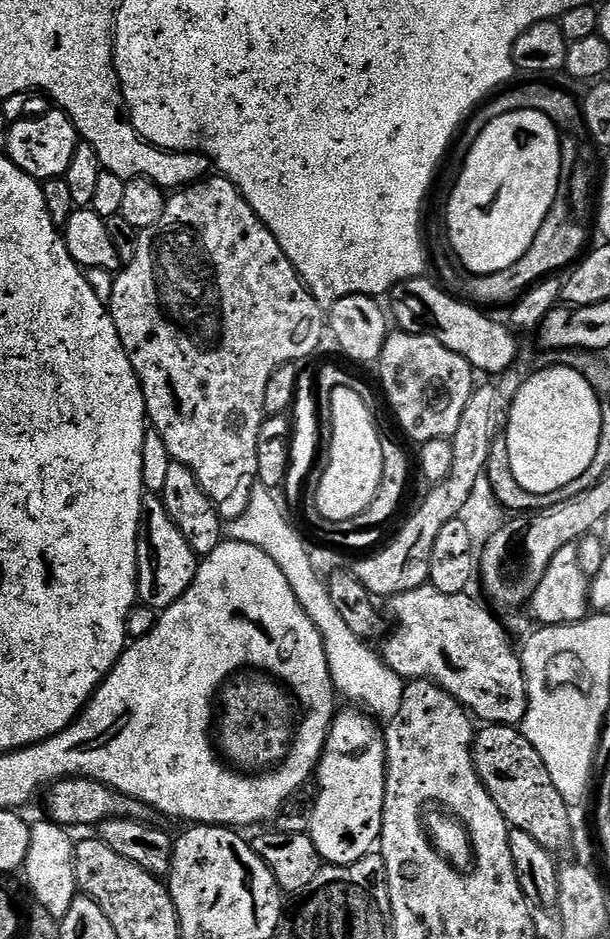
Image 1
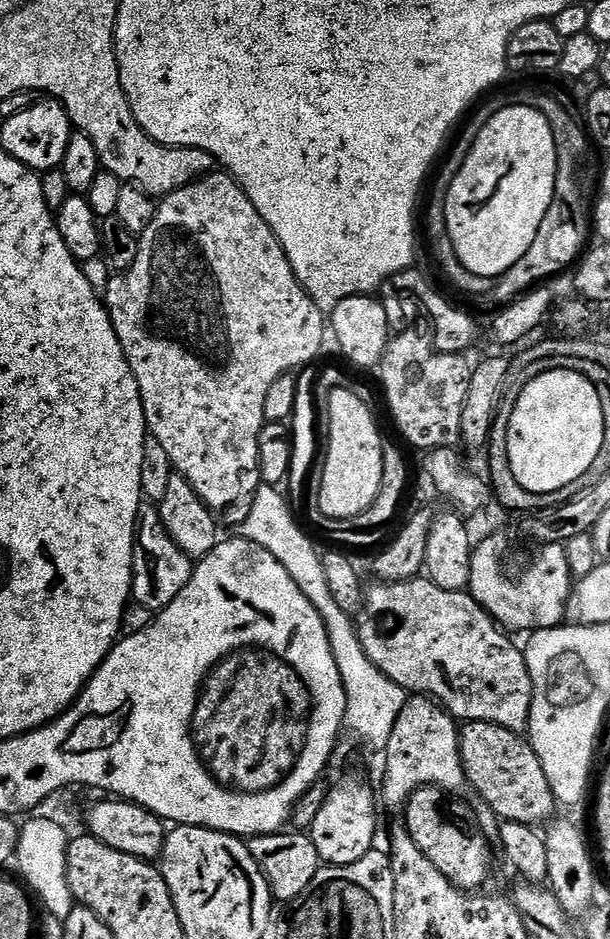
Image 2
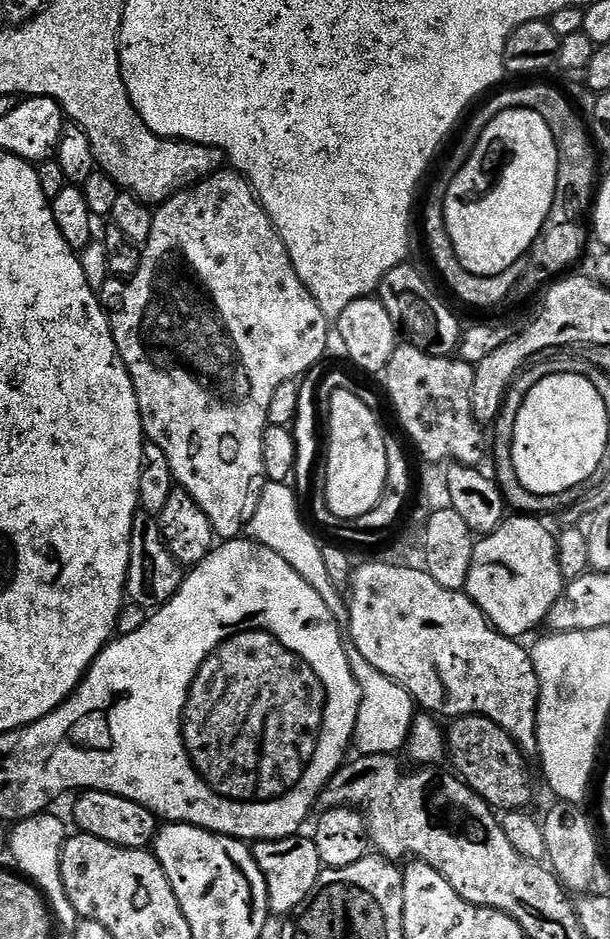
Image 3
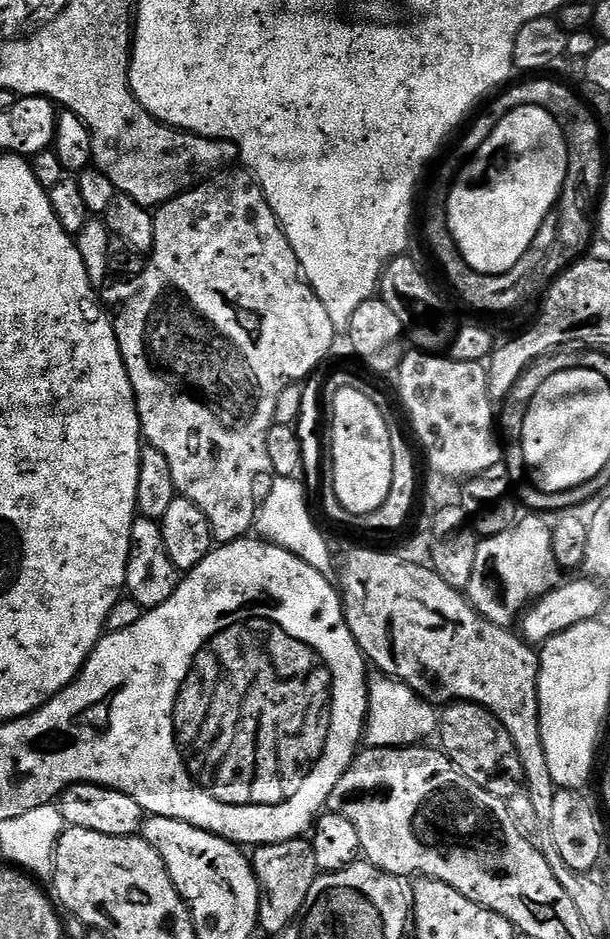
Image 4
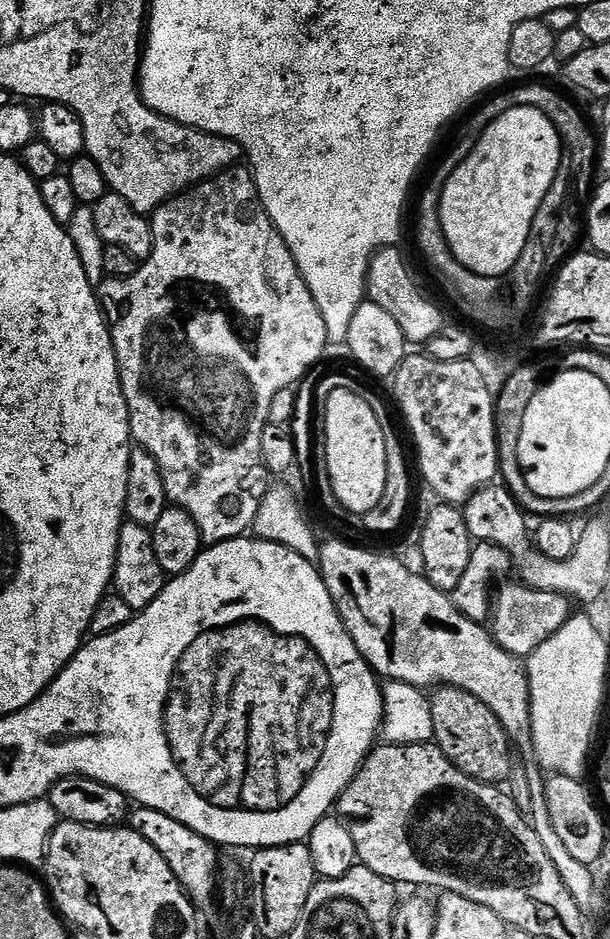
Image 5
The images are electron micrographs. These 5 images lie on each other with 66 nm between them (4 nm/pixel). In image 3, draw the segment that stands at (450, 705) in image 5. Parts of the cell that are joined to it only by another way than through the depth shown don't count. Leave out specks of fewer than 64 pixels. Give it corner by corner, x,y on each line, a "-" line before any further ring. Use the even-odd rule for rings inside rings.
457,716
451,721
452,729
446,732
446,752
452,756
451,767
462,777
464,783
469,784
486,803
491,804
493,809
508,808
504,810
524,810
532,800
532,776
528,773
529,761
526,759
519,746
512,741
510,734
502,730
490,718
485,716

